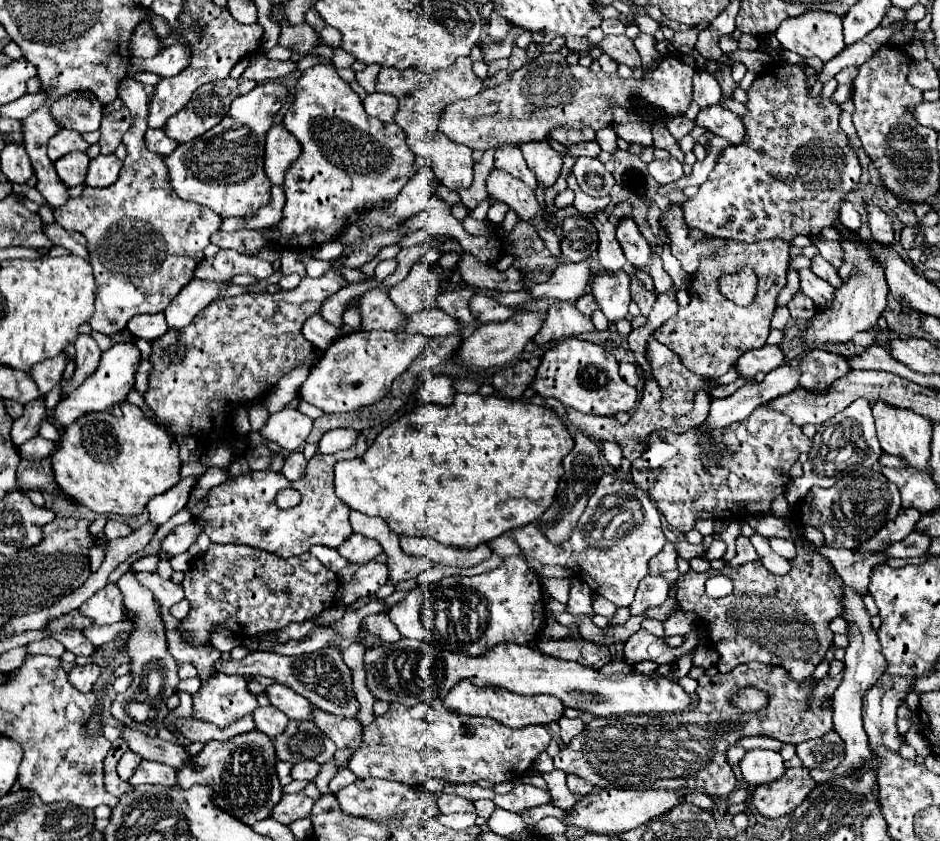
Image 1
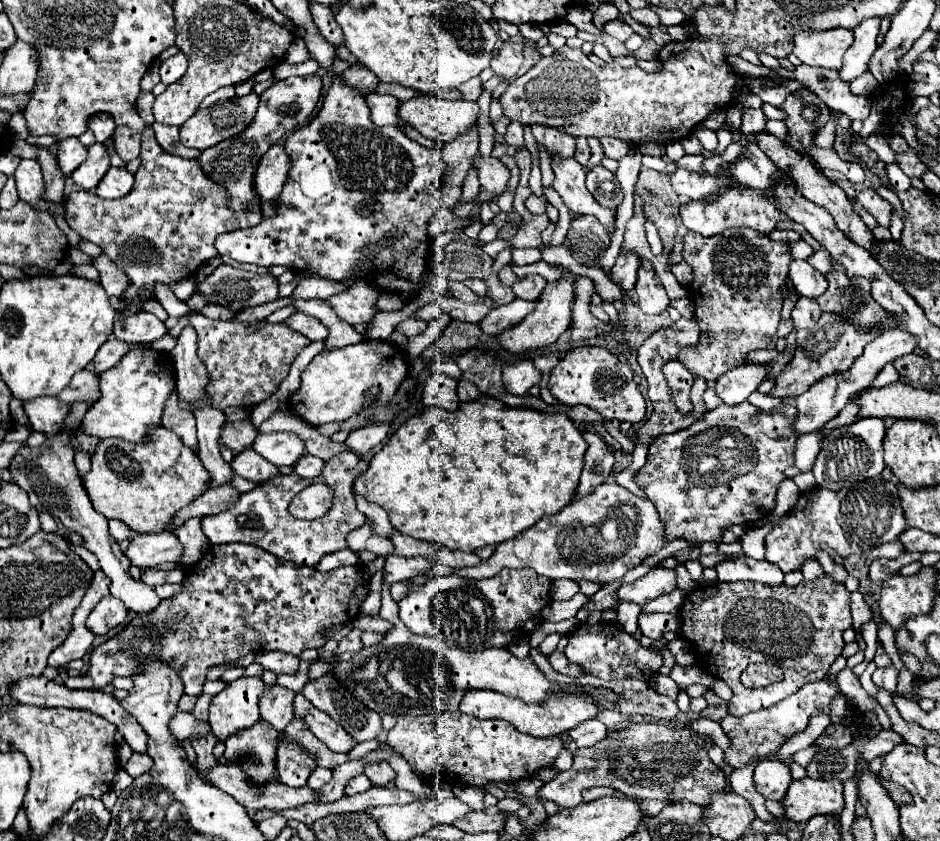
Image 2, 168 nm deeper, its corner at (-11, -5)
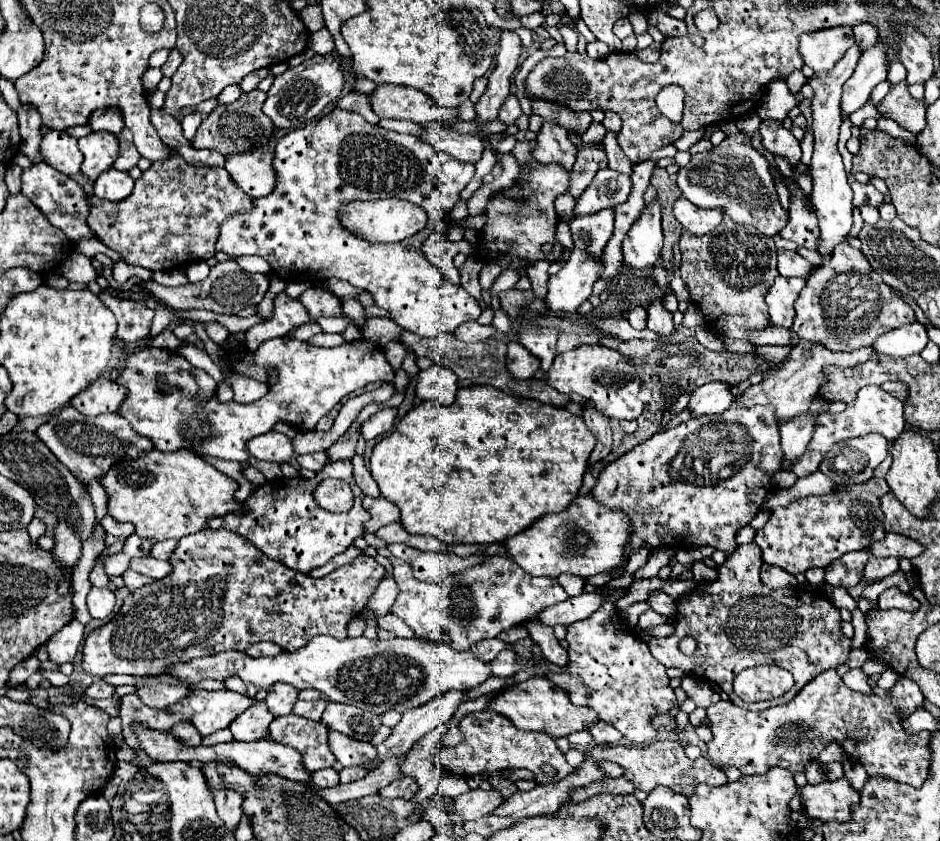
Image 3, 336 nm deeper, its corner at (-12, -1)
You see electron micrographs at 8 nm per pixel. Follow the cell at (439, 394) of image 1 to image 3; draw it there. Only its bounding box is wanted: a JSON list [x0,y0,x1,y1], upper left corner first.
[416,364,458,406]

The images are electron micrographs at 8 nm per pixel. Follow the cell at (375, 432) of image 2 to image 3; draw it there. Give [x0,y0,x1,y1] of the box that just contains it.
[362,408,396,440]

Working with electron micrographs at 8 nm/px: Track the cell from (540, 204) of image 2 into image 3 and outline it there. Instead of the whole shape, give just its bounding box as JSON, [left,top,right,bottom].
[556,194,576,222]

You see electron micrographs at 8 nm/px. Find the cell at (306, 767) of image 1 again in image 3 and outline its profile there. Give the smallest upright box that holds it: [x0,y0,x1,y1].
[312,768,338,788]

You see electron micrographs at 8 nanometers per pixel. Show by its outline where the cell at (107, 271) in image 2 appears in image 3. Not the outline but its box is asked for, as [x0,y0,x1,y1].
[142,260,270,314]

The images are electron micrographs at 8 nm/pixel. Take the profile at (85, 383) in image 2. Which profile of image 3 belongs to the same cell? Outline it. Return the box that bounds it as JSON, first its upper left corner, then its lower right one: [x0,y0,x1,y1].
[72,376,126,416]

